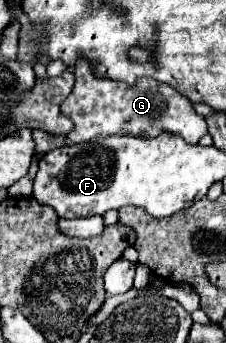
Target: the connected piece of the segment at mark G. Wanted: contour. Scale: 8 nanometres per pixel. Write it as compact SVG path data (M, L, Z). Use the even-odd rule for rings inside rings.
M84 59L76 63L74 75L76 75L74 89L62 103L62 113L74 121L74 129L68 133L66 145L78 145L94 137L108 135L134 135L152 139L160 133L180 135L188 145L196 145L208 133L206 119L194 111L188 99L184 101L182 95L166 83L154 79L136 79L132 85L128 85L122 81L98 79L92 75L90 63ZM108 97L112 99L108 101Z

